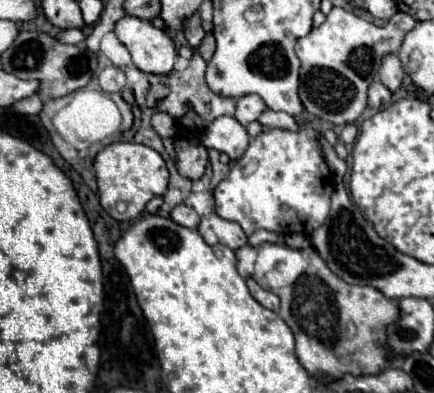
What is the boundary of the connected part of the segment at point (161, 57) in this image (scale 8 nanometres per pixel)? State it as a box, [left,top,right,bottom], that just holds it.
[113,16,175,74]

